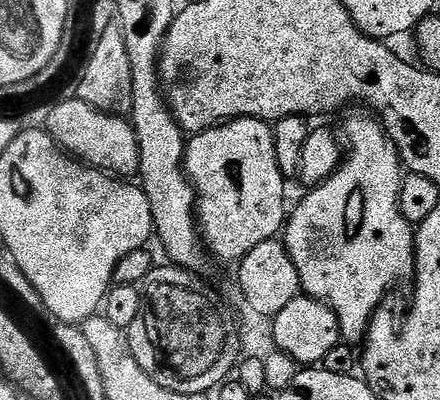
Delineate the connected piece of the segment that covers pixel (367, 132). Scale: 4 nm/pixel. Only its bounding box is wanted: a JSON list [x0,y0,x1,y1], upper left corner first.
[281,113,415,344]

